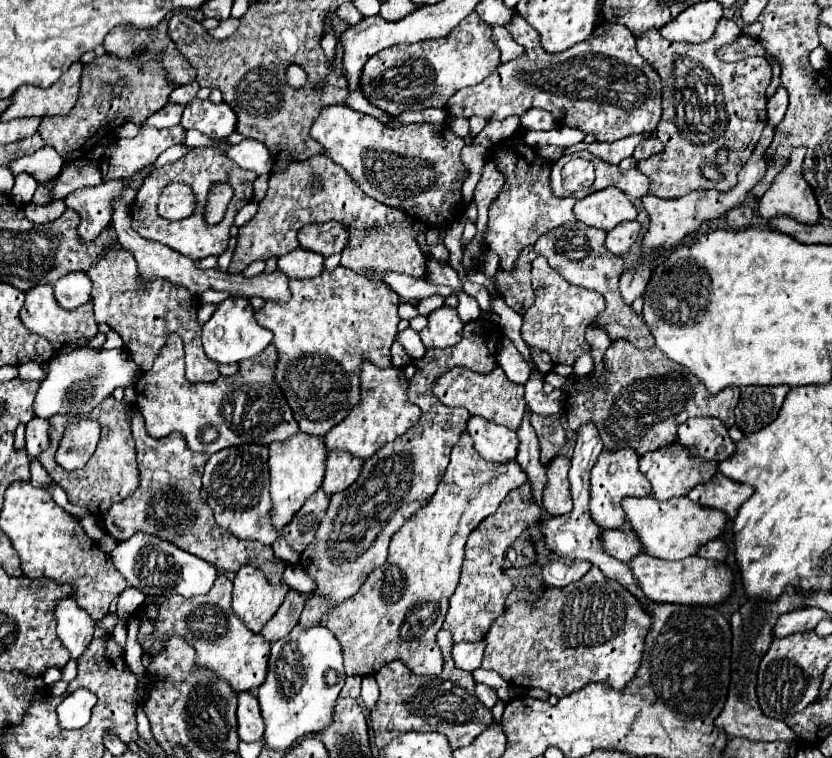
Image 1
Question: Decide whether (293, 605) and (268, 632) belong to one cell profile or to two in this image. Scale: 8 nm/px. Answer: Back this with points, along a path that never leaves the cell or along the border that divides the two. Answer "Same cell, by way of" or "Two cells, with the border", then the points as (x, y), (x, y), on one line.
Same cell, by way of (280, 627)

